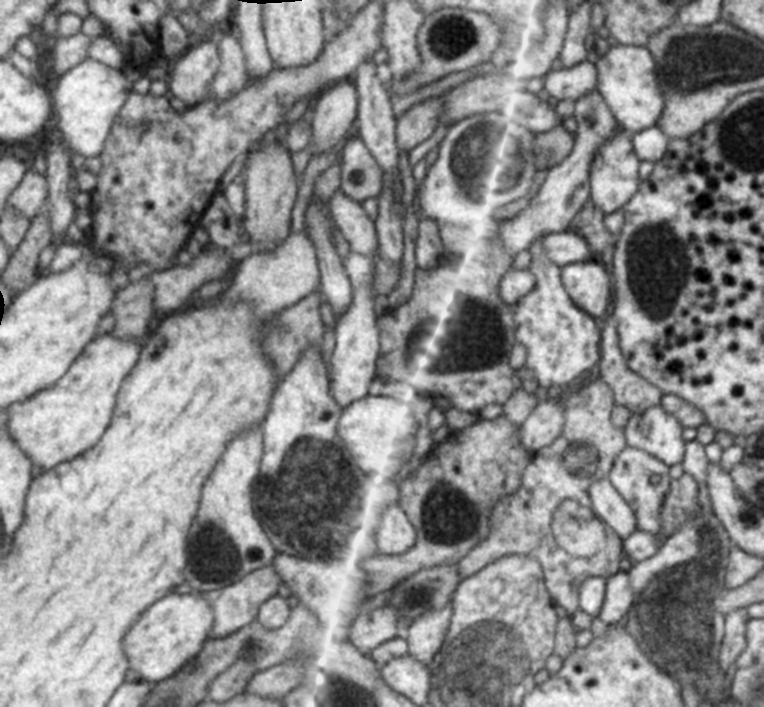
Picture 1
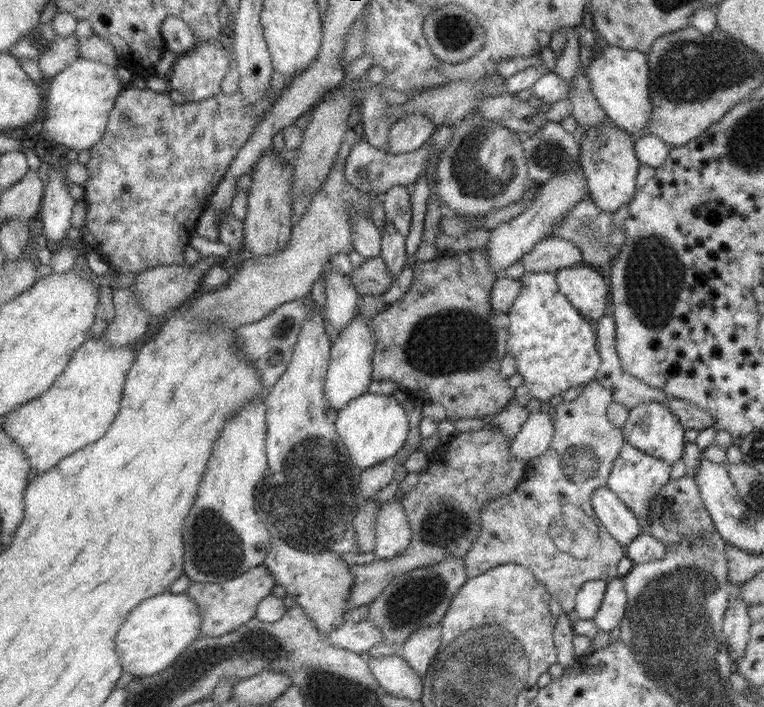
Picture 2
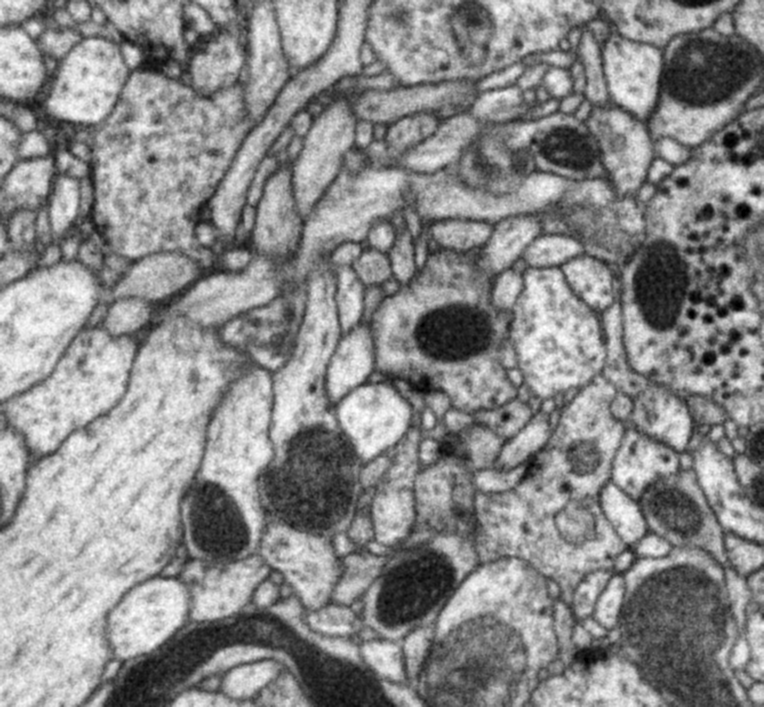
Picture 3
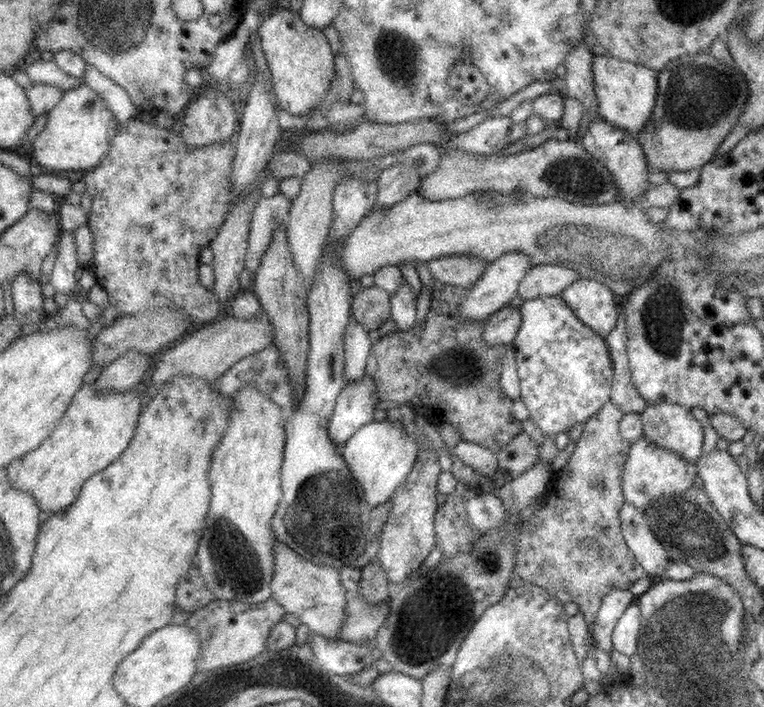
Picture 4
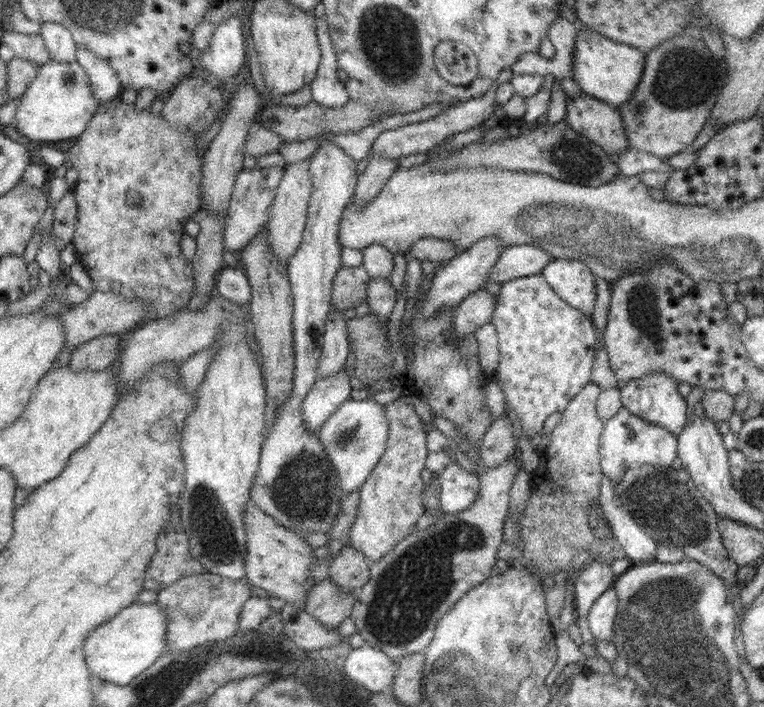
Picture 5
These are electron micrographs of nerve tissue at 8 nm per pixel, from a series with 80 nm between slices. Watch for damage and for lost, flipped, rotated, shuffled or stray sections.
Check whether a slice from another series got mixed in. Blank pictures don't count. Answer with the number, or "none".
none

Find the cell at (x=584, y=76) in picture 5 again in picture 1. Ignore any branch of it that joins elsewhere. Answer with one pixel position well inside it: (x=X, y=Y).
(x=626, y=77)

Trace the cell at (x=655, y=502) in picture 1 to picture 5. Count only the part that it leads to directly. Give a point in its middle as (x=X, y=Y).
(x=626, y=441)

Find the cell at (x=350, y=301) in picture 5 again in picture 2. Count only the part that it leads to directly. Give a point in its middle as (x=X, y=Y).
(x=373, y=279)

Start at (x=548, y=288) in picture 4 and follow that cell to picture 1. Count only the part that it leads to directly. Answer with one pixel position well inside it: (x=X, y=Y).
(x=565, y=248)

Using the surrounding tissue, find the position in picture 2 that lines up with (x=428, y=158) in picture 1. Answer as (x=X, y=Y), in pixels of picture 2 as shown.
(x=429, y=154)

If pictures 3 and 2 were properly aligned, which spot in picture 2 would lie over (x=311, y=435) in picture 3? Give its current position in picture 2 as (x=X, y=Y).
(x=306, y=449)

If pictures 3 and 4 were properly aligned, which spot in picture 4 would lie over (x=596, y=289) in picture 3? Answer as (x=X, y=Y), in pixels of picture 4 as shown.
(x=602, y=315)

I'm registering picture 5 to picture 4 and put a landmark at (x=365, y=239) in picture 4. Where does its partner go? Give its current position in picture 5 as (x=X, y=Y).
(x=350, y=215)

